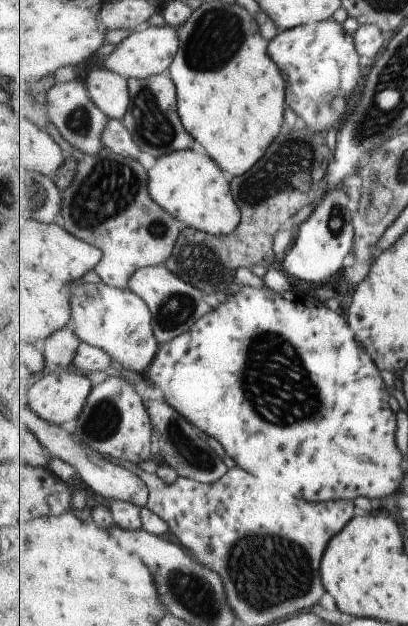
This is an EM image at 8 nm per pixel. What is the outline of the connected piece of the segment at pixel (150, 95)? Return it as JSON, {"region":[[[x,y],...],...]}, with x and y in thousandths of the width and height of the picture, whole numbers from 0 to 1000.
{"region":[[[414,115],[353,126],[316,125],[314,133],[319,137],[319,161],[314,181],[299,196],[321,212],[346,243],[390,254],[441,240],[485,235],[478,222],[468,219],[468,214],[451,203],[451,196],[444,195],[436,181],[436,144]]]}

